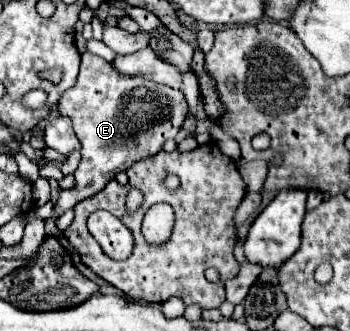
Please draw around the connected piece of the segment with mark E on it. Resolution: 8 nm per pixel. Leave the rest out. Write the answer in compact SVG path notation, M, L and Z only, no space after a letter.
M90 52L82 54L80 76L74 88L60 98L58 112L72 118L74 132L82 144L82 160L74 172L74 190L62 190L52 216L74 208L80 200L98 194L116 174L126 172L140 160L156 156L166 140L176 138L188 114L186 100L180 90L154 84L146 78L124 78L110 64Z

